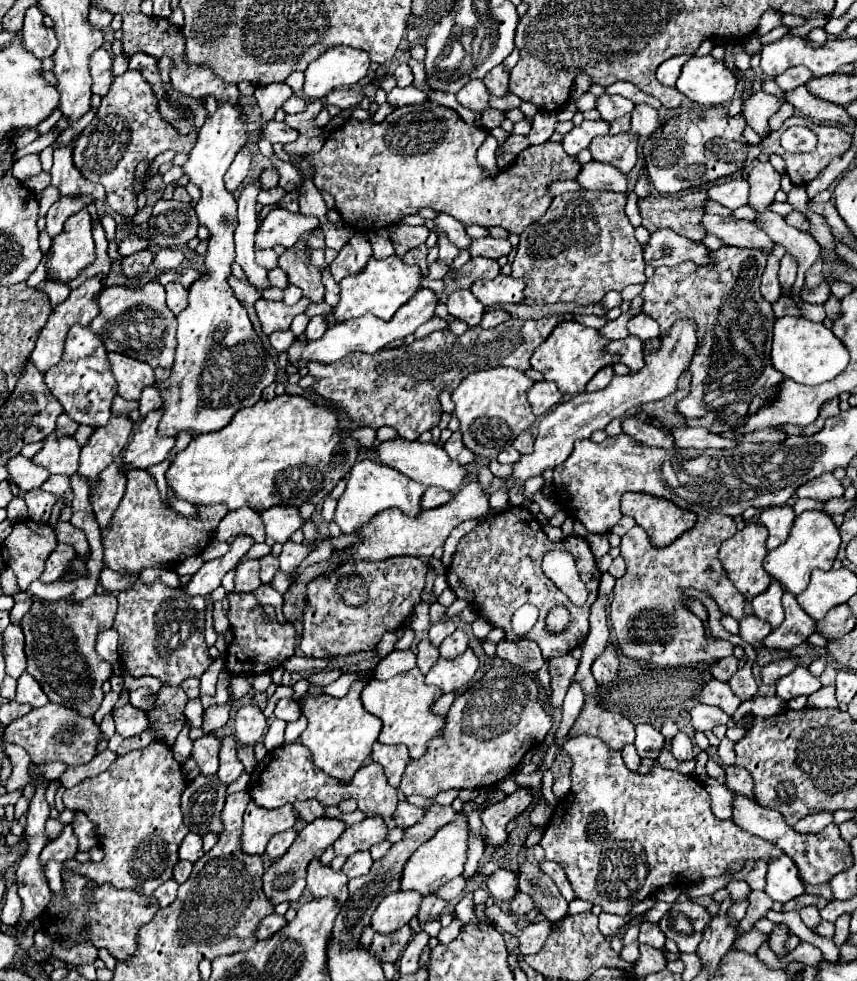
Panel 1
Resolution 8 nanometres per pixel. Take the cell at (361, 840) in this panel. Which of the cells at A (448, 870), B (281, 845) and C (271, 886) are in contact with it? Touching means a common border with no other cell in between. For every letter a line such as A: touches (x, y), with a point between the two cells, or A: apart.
A: apart
B: apart
C: touches (339, 836)

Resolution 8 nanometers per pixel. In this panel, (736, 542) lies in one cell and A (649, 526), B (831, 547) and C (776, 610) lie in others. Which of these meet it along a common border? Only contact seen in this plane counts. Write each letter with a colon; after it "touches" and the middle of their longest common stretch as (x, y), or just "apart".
A: apart
B: touches (764, 568)
C: touches (763, 591)

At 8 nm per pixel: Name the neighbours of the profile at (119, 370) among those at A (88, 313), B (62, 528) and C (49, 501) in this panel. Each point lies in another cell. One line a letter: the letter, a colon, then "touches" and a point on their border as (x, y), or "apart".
A: apart
B: apart
C: apart

